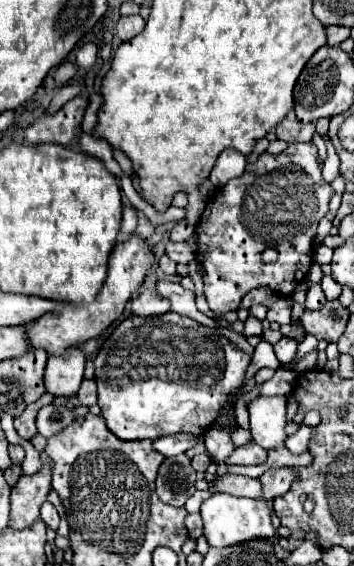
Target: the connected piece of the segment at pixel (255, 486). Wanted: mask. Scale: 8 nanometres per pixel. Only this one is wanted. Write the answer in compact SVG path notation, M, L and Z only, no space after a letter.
M225 474L223 478L217 478L211 486L213 494L223 492L223 494L231 494L231 496L243 496L243 498L259 498L261 494L261 484L259 480L241 476L241 474Z

